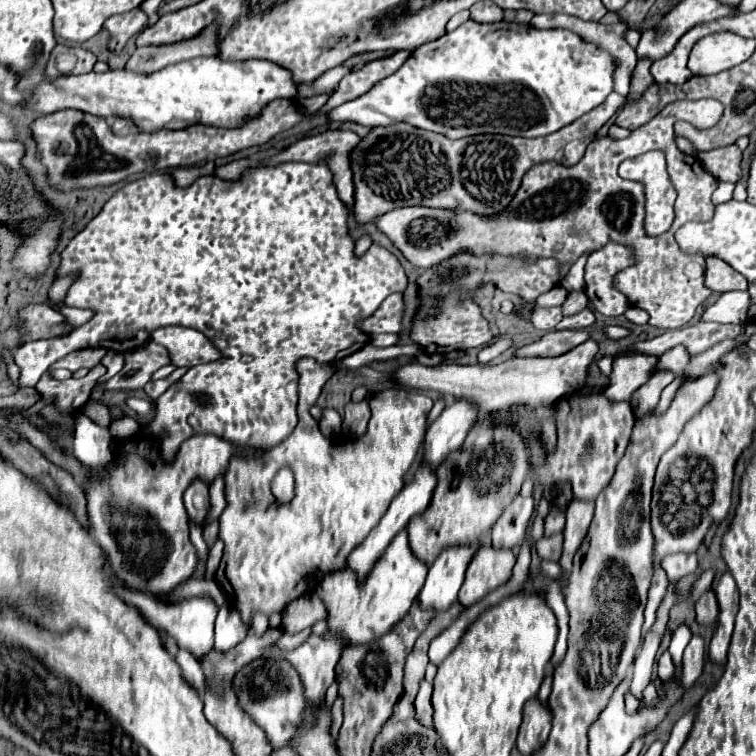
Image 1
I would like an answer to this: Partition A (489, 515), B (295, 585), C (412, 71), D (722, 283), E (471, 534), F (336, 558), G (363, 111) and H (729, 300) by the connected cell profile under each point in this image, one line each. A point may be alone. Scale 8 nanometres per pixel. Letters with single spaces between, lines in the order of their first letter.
A E
B F
C G
D
H

